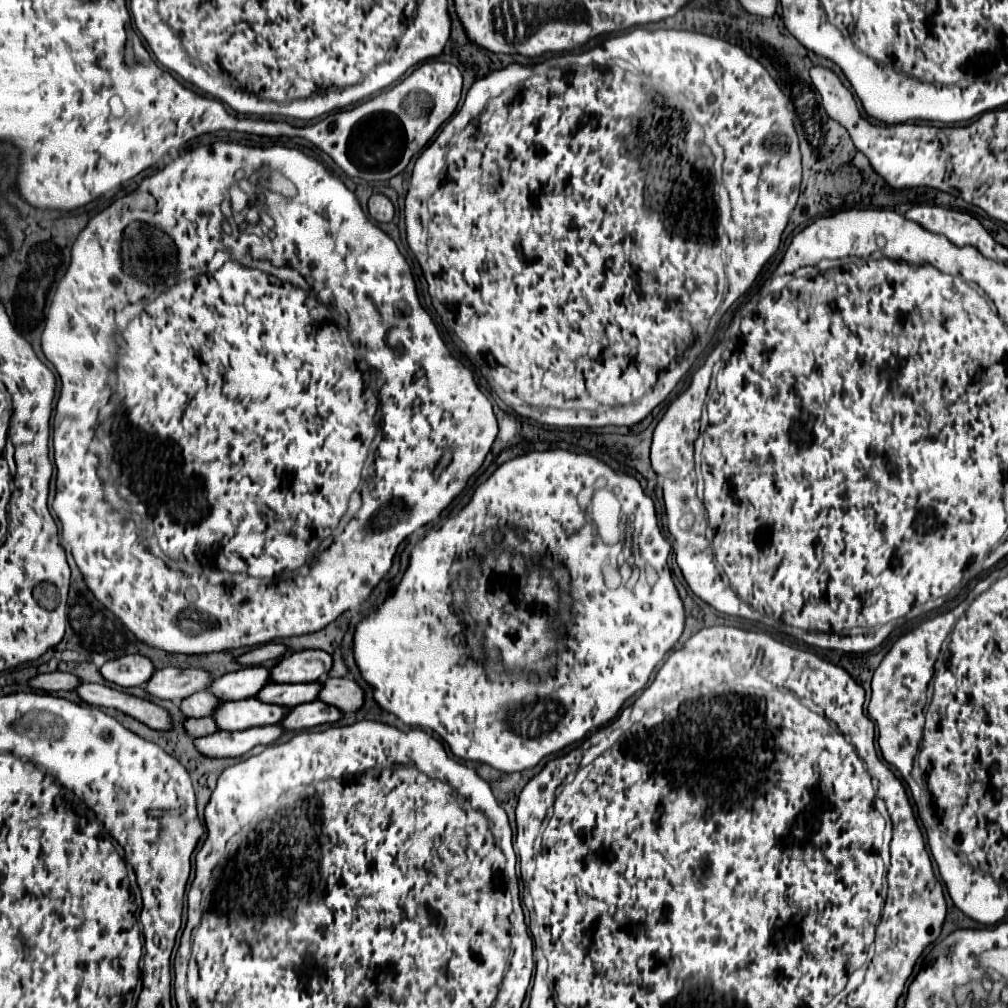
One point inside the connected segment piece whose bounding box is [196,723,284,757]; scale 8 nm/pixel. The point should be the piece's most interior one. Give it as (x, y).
(225, 744)

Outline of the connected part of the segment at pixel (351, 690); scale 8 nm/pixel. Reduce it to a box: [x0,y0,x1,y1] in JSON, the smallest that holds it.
[318,677,364,713]

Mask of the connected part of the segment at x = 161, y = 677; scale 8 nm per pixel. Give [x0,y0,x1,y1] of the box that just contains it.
[146,667,212,701]

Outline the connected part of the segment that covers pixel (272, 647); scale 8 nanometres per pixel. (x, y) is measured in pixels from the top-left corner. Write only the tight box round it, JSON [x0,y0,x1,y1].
[238,643,290,665]

